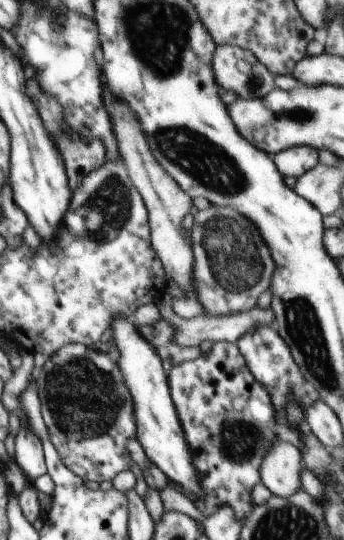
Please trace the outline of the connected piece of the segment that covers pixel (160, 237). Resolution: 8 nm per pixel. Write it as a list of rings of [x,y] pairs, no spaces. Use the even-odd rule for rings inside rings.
[[[102,92],[102,98],[112,120],[112,130],[118,144],[120,160],[126,166],[127,175],[138,189],[140,199],[146,208],[150,247],[163,261],[164,272],[168,273],[170,280],[176,282],[188,297],[194,297],[195,291],[191,288],[191,284],[194,283],[192,272],[195,271],[195,260],[190,239],[184,235],[180,225],[182,217],[192,206],[192,198],[179,187],[179,184],[176,184],[175,180],[172,180],[168,171],[155,159],[136,113],[126,103],[112,99],[108,92]]]

